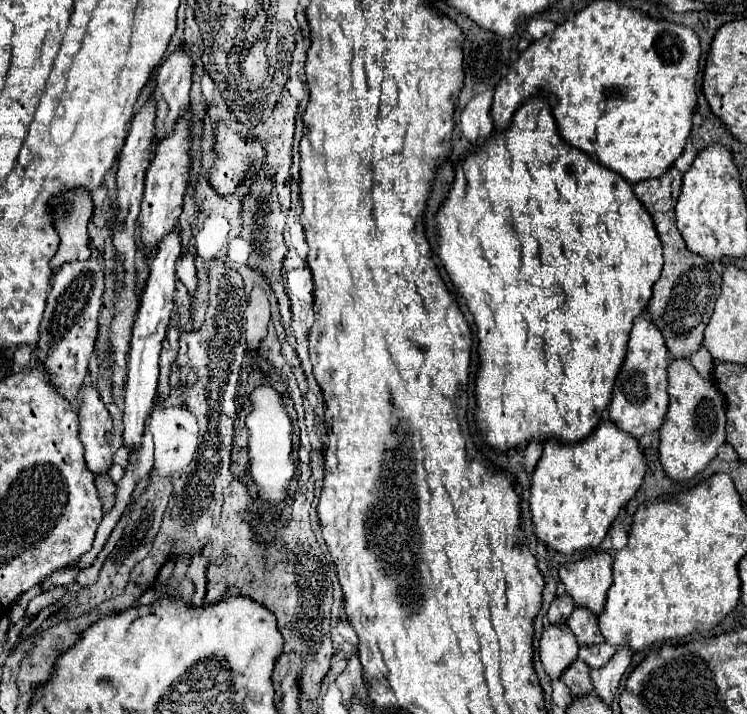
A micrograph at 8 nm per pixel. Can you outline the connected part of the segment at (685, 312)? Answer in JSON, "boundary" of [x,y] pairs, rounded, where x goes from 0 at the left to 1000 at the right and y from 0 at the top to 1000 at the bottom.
{"boundary":[[[898,232],[882,249],[853,255],[847,261],[847,269],[861,283],[861,289],[866,291],[866,297],[877,311],[880,328],[888,342],[888,361],[890,361],[885,389],[874,401],[874,415],[866,429],[866,443],[882,457],[898,499],[922,501],[930,490],[936,490],[941,479],[941,462],[949,454],[960,415],[965,415],[965,384],[957,378],[952,367],[946,367],[936,356],[928,356],[917,345],[917,336],[906,319],[904,286],[912,269],[912,241],[904,232]]]}

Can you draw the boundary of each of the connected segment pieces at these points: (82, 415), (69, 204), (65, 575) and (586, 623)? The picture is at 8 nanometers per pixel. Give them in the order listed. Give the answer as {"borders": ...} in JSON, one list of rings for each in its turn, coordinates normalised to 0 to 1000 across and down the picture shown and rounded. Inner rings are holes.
{"borders":[[[[116,541],[106,566],[106,608],[114,625],[114,650],[124,667],[146,661],[151,636],[165,625],[162,608],[154,605],[151,588],[135,563],[130,543]]],[[[92,269],[90,275],[79,275],[71,286],[76,297],[76,325],[82,333],[79,350],[68,364],[71,381],[87,367],[114,364],[119,353],[119,328],[116,314],[124,303],[122,275],[116,269]]],[[[103,798],[71,801],[71,804],[55,818],[55,824],[58,824],[58,826],[66,826],[66,824],[71,824],[71,821],[90,821],[90,818],[98,818],[98,815],[100,815],[100,807],[103,807]]],[[[770,852],[767,860],[759,866],[759,877],[764,877],[764,882],[770,885],[775,902],[810,899],[799,877],[799,863],[788,852]]]]}

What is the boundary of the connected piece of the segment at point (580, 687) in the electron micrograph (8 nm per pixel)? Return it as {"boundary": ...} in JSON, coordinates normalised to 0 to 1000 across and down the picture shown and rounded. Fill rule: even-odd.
{"boundary":[[[770,924],[762,936],[756,936],[756,941],[751,944],[751,952],[762,961],[767,975],[788,972],[794,966],[794,958],[788,950],[788,933],[780,930],[780,924]]]}

